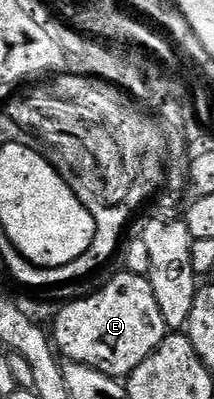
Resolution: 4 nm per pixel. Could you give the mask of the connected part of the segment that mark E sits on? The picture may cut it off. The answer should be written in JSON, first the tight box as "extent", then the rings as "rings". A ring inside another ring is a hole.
{"extent":[53,271,169,379],"rings":[[[124,271],[120,273],[118,277],[114,277],[100,293],[94,293],[92,297],[86,297],[80,301],[66,302],[60,309],[63,310],[55,317],[55,333],[53,329],[53,344],[56,350],[58,350],[67,361],[75,361],[79,365],[88,365],[116,379],[126,379],[130,377],[131,372],[141,363],[145,363],[147,356],[163,342],[163,338],[166,337],[169,332],[165,319],[161,319],[161,307],[157,307],[157,298],[153,296],[153,287],[148,283],[146,276],[138,273],[128,273]]]}

